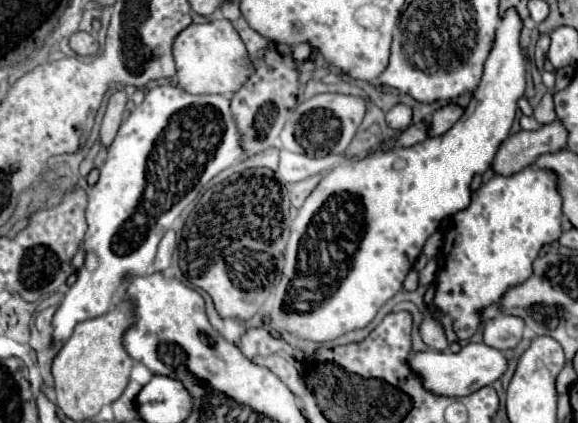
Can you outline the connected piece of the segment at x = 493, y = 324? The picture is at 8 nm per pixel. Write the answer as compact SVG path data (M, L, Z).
M502 315L486 321L484 325L484 343L500 351L512 349L520 343L524 333L524 321L514 315Z

